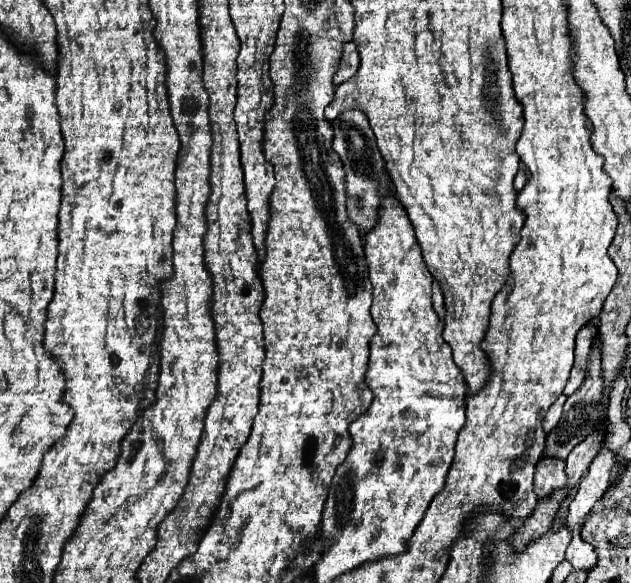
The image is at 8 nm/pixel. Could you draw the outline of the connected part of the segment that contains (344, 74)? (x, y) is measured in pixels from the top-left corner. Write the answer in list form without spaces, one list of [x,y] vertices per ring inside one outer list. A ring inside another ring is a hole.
[[[348,42],[344,44],[344,54],[342,54],[342,62],[340,62],[340,68],[334,76],[334,84],[342,84],[346,82],[356,70],[358,70],[358,50],[356,50],[356,44],[354,42]]]

